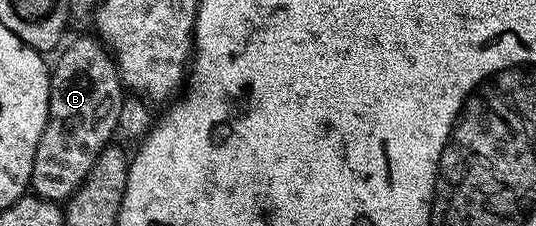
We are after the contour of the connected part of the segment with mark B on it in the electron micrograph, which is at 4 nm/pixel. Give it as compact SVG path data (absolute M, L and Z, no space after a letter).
M97 37L78 38L59 56L58 63L53 63L50 76L48 120L32 164L29 189L33 193L48 202L62 204L82 187L88 172L92 172L92 164L96 164L96 156L100 156L105 146L111 145L113 138L110 137L115 137L123 97L124 87L118 64Z

